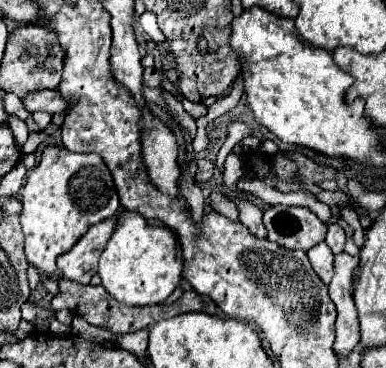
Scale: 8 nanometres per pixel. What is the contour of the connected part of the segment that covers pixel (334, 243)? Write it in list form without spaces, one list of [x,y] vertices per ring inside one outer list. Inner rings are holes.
[[[330,223],[330,225],[328,225],[326,243],[328,243],[328,247],[332,249],[332,253],[334,253],[334,255],[338,255],[338,253],[342,253],[342,251],[344,251],[346,235],[344,235],[344,229],[342,229],[338,223]]]

